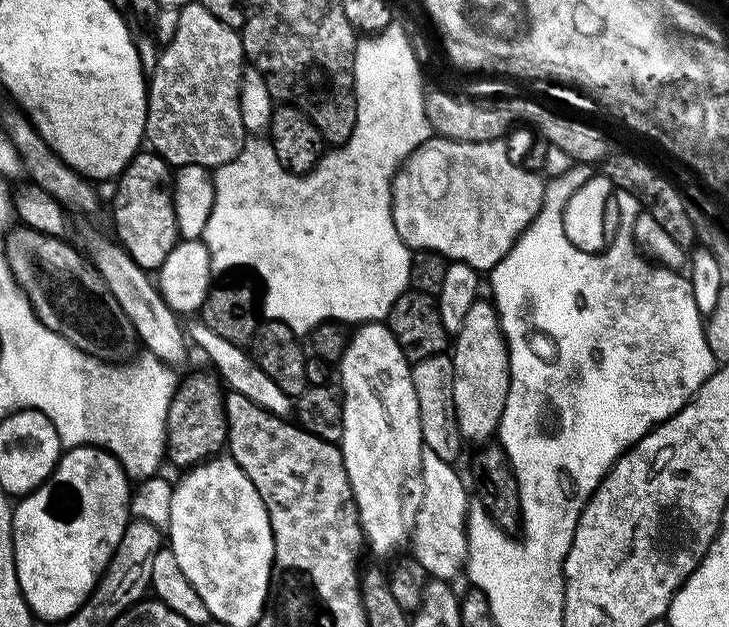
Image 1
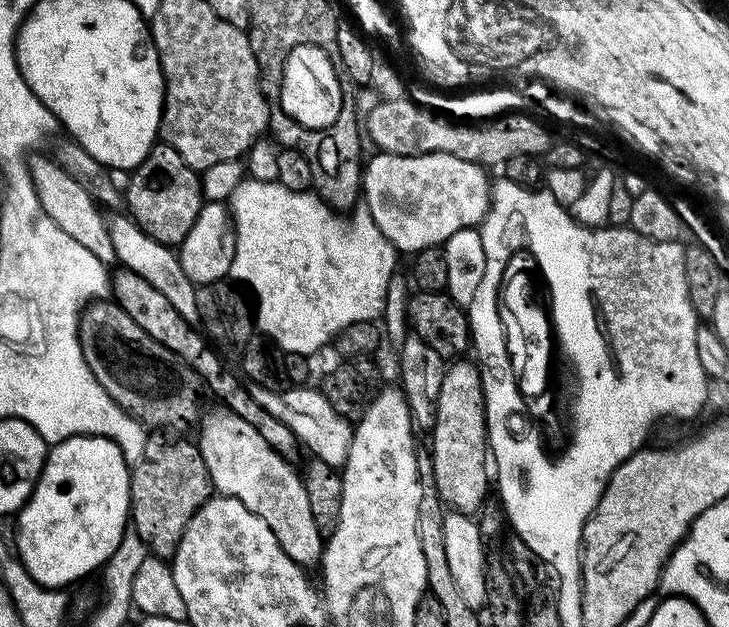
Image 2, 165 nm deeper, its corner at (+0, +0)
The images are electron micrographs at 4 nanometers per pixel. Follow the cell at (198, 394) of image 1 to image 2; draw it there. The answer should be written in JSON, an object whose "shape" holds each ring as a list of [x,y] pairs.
{"shape":[[[164,436],[149,438],[142,458],[131,469],[130,524],[151,555],[171,558],[190,518],[214,495],[214,489],[199,447],[193,441],[167,440]]]}

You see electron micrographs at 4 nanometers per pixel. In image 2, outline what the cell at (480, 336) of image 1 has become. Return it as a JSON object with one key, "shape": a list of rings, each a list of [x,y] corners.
{"shape":[[[460,358],[445,367],[442,390],[438,390],[436,424],[430,429],[430,455],[440,499],[451,511],[465,514],[476,514],[484,508],[488,500],[488,484],[490,488],[488,413],[484,406],[480,368],[472,364]]]}

